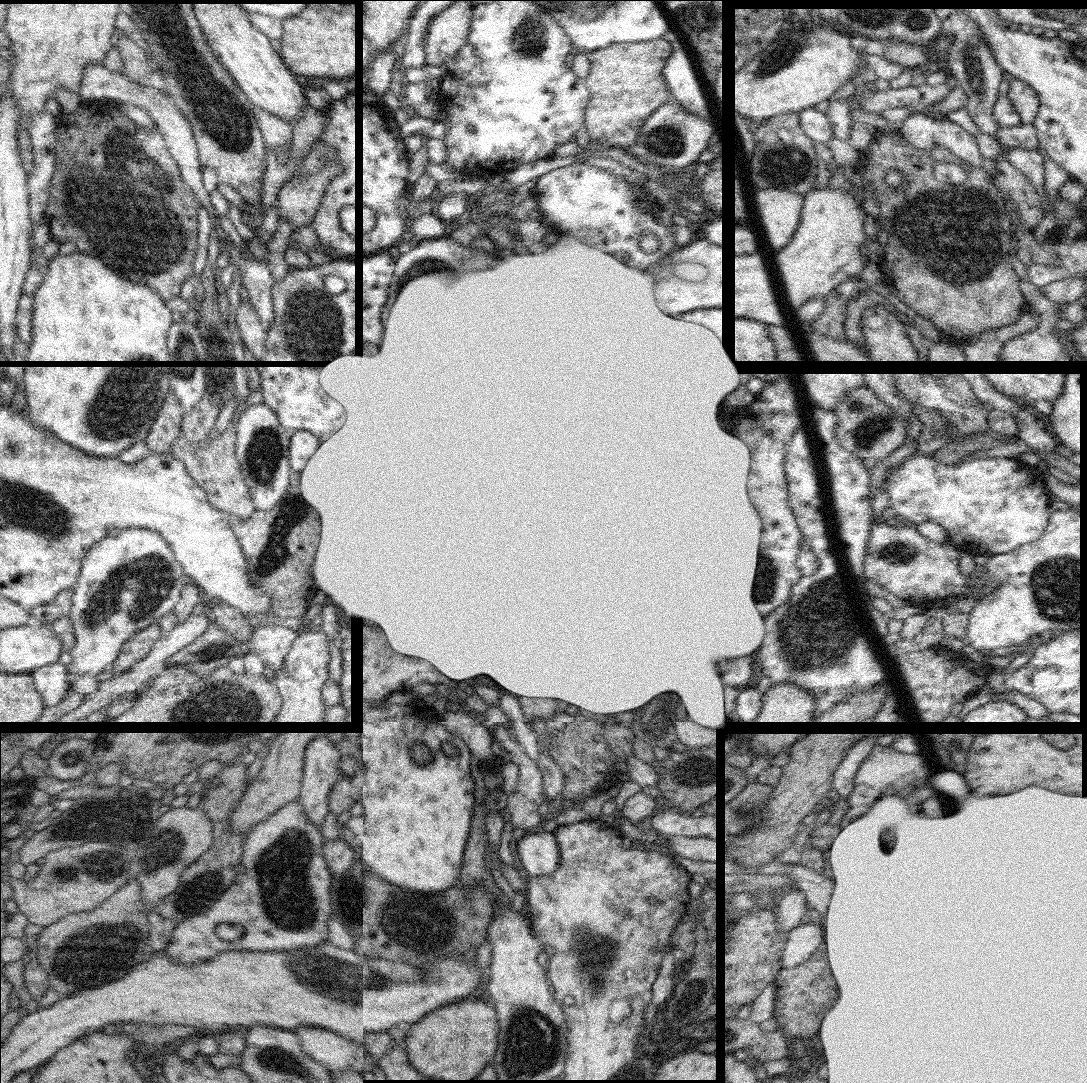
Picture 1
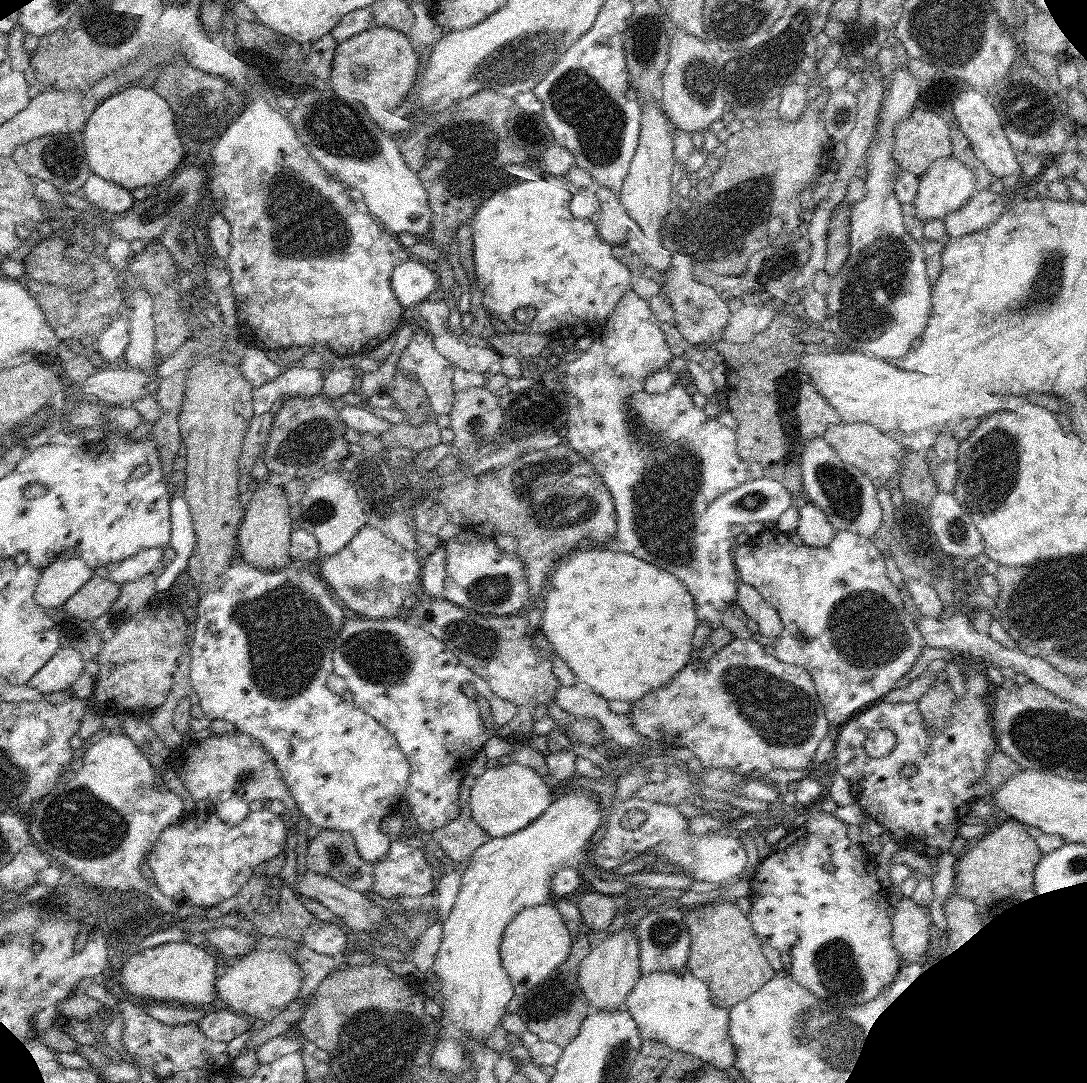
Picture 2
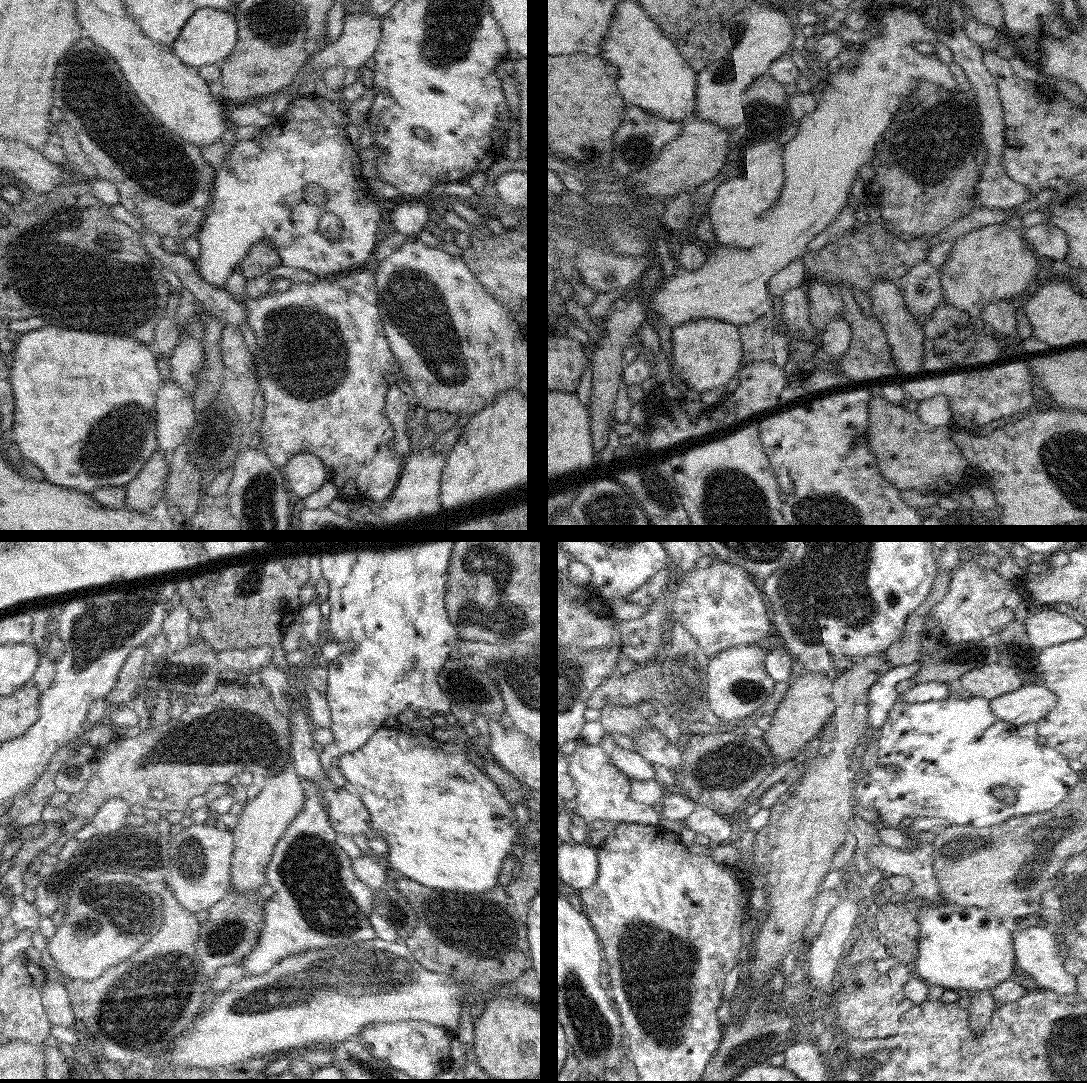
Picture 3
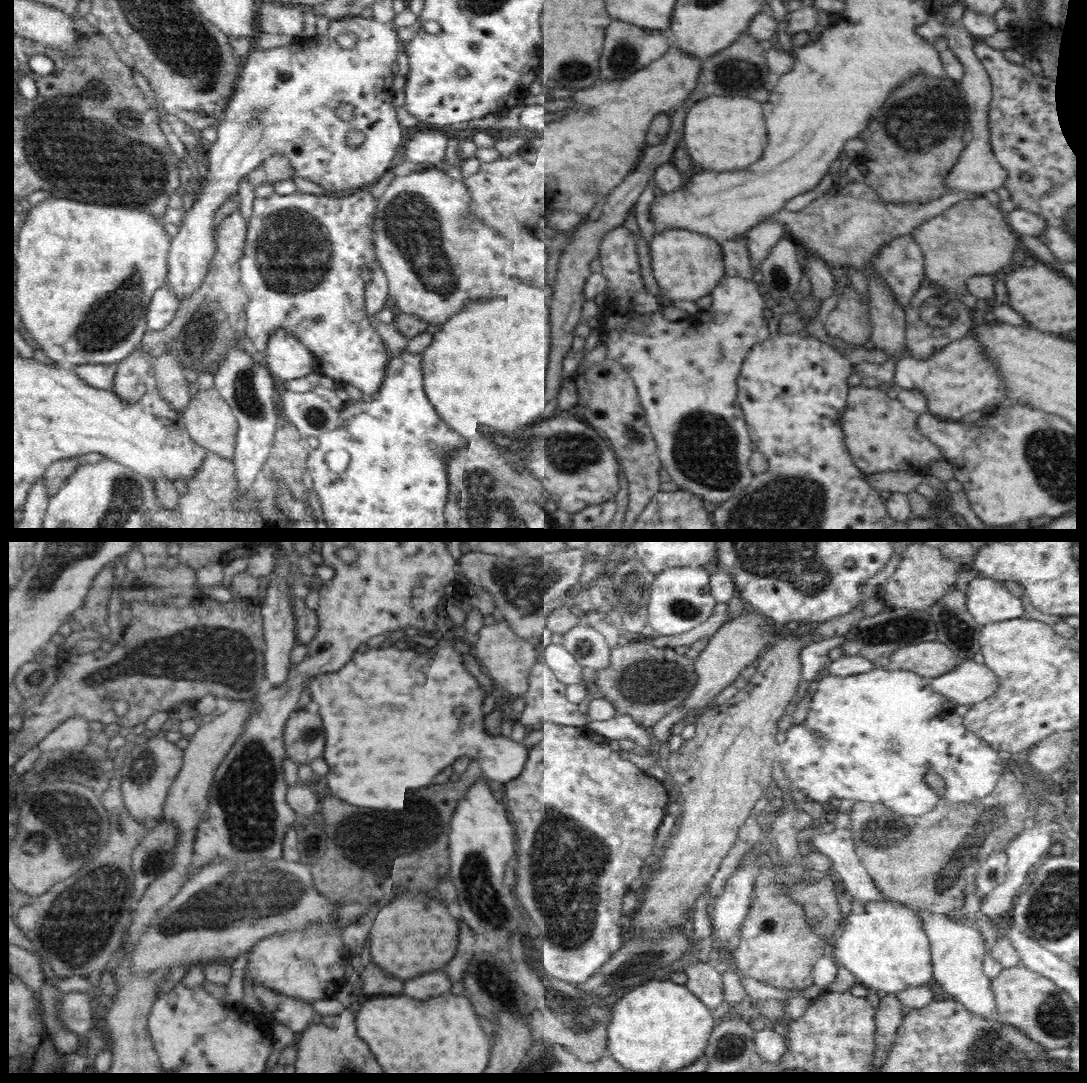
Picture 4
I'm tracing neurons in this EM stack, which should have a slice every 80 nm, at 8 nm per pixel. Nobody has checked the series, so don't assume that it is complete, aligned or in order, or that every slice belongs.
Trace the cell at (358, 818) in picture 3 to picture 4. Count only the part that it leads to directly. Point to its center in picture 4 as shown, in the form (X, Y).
(305, 735)

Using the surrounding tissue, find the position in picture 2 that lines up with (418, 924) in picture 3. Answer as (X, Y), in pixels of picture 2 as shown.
(503, 126)

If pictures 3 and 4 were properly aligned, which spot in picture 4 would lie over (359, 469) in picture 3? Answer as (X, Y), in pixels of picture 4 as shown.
(342, 358)

